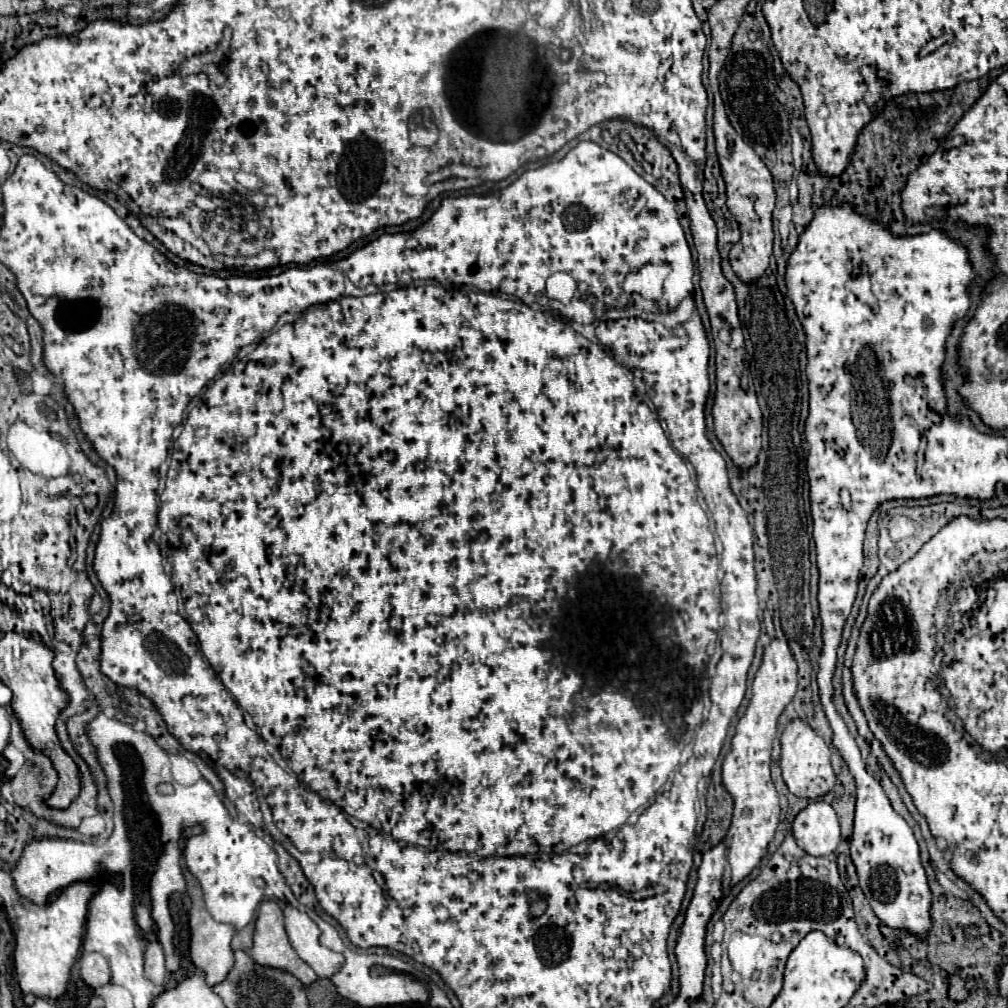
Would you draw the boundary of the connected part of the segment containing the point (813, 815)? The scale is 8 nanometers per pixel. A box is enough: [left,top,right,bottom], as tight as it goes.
[793,802,839,856]

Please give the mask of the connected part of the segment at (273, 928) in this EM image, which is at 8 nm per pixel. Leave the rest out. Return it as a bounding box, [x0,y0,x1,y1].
[251,900,317,986]

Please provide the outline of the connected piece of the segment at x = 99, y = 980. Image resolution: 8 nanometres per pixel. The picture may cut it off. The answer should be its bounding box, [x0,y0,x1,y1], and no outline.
[81,952,109,988]

